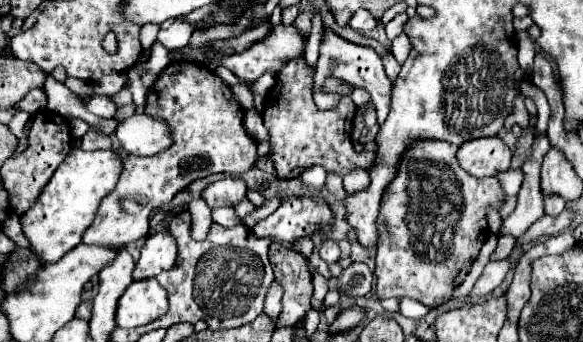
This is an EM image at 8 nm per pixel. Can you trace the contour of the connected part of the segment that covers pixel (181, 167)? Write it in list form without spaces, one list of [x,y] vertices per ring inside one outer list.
[[[188,59],[172,61],[148,91],[146,113],[170,123],[174,145],[154,157],[124,161],[116,189],[100,205],[82,243],[120,247],[146,237],[150,215],[166,207],[192,181],[216,173],[242,175],[258,161],[258,143],[244,127],[242,105],[232,97],[226,83],[208,67],[200,67],[200,63],[188,63]]]

